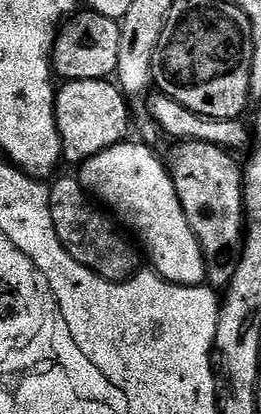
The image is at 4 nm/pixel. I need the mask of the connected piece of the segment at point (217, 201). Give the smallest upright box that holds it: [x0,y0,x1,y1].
[167,142,245,289]

